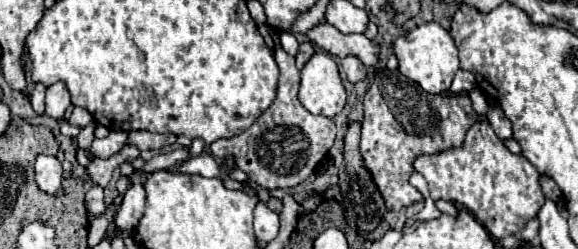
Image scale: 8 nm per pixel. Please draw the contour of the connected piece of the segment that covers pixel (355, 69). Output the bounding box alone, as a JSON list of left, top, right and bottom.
[342,56,366,84]

